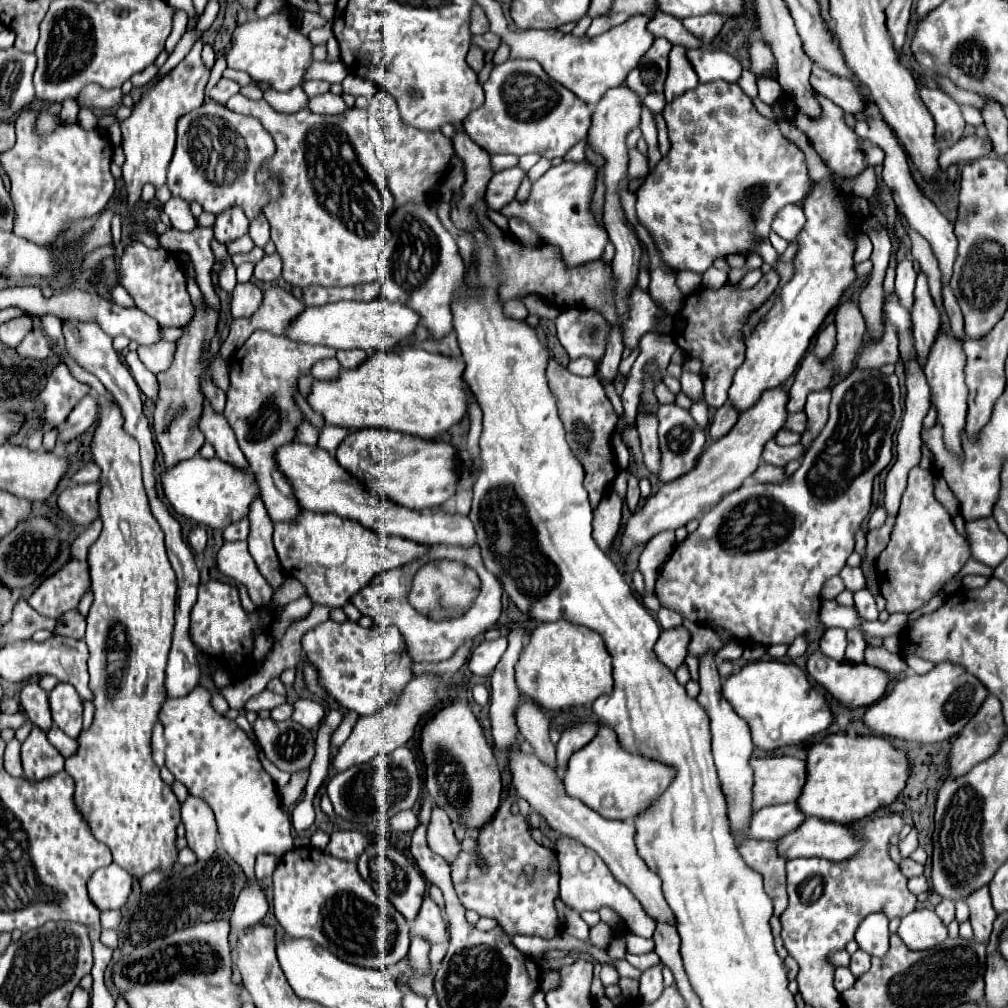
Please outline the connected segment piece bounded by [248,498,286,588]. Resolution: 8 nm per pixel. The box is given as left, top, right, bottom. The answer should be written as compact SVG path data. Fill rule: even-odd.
M260 498L252 502L248 520L250 520L250 534L248 534L250 554L260 574L272 584L272 588L278 588L284 582L286 572L280 570L280 562L272 546L272 520L268 518L268 512L264 510L264 504Z

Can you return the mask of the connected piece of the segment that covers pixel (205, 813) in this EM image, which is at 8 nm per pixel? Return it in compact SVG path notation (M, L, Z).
M192 794L182 802L182 824L186 826L188 846L196 852L198 860L212 858L216 850L216 818L212 808Z

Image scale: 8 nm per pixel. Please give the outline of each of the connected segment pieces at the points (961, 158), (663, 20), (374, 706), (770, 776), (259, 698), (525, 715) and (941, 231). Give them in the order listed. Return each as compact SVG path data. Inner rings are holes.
M976 134L964 136L960 142L956 142L956 146L952 146L940 154L940 168L946 170L952 162L954 164L970 162L980 156L988 156L990 152L992 152L992 144L988 138L980 138Z
M656 12L654 20L648 24L648 30L656 38L662 36L662 38L666 38L672 44L680 44L680 46L686 46L686 48L702 48L700 38L696 38L694 34L688 34L688 30L684 30L682 20L674 18L670 14Z
M326 620L314 630L306 632L302 638L302 648L306 650L306 656L310 664L318 672L318 686L324 690L324 694L344 706L346 710L354 710L360 716L374 714L388 706L394 696L400 692L400 688L412 678L412 658L408 658L408 650L404 646L404 638L396 626L372 626L372 628L362 628L356 622L332 622Z
M792 756L752 758L750 766L754 770L752 810L794 802L806 782L804 760Z
M264 690L264 692L260 692L260 694L252 696L252 698L246 702L246 704L244 704L244 708L242 708L242 712L272 710L274 706L284 704L284 702L286 702L286 696L278 696L278 694L272 694L270 690Z
M522 700L518 706L518 712L516 712L516 724L520 728L522 738L530 742L530 746L534 748L534 754L540 758L540 762L552 766L552 770L558 770L556 746L550 742L550 736L548 736L550 720L548 720L546 712L532 700Z
M868 94L868 104L866 104L866 114L868 114L868 126L870 126L870 132L868 132L868 140L872 144L878 144L884 152L886 152L886 158L884 158L884 170L882 170L882 180L886 182L886 186L890 188L892 192L892 198L896 202L896 208L900 210L900 214L904 214L906 222L910 224L912 230L916 230L922 238L926 238L930 242L930 248L932 248L932 254L936 256L938 260L938 268L942 272L942 284L946 286L952 278L952 266L956 262L956 248L958 248L958 240L954 236L954 222L944 218L938 208L920 192L920 188L916 186L912 174L910 174L910 164L908 164L908 156L904 152L904 148L900 146L898 138L894 136L894 132L888 128L888 124L882 120L882 116L878 114L878 108L874 106L870 94Z

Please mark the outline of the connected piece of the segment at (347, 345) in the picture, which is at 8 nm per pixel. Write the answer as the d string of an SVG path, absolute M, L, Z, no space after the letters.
M378 296L370 302L356 302L356 300L340 300L324 306L306 306L286 328L284 334L296 342L308 344L322 344L336 350L376 350L394 346L400 338L412 336L414 328L418 326L418 314L400 302L388 302L386 298Z

